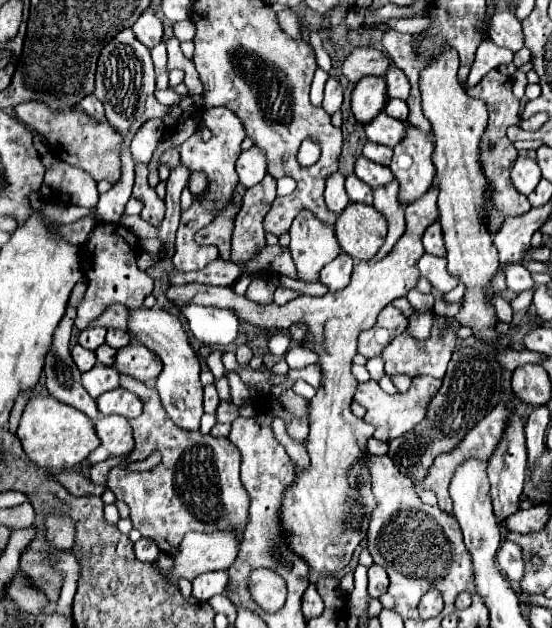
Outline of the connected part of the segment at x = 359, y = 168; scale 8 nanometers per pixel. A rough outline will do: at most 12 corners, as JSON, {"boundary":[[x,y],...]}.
{"boundary":[[357,159],[355,175],[373,189],[393,181],[389,167]]}

